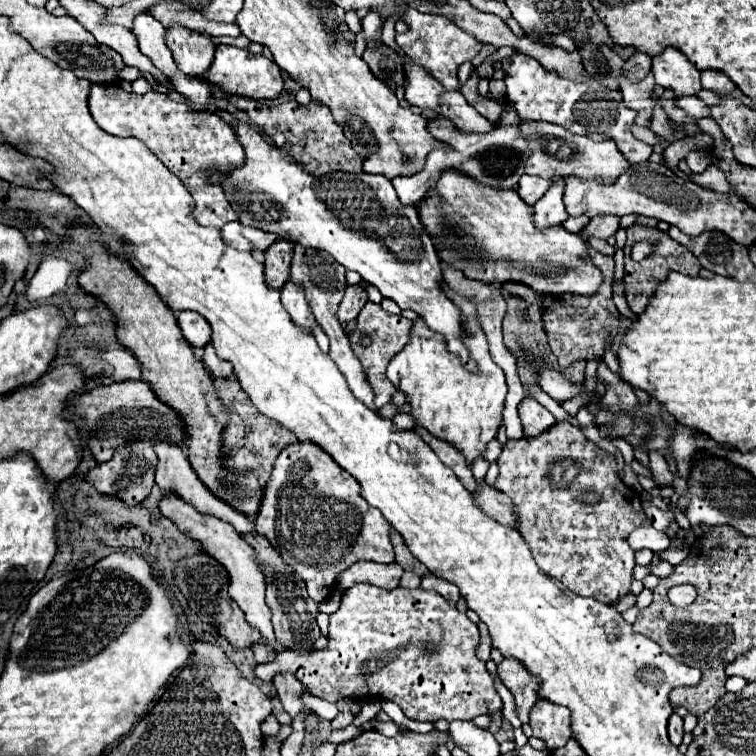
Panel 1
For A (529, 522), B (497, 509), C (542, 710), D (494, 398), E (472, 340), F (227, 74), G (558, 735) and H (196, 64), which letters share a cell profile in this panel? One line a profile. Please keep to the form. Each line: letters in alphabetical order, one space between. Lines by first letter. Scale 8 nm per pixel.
A
B
C G
D E
F
H

